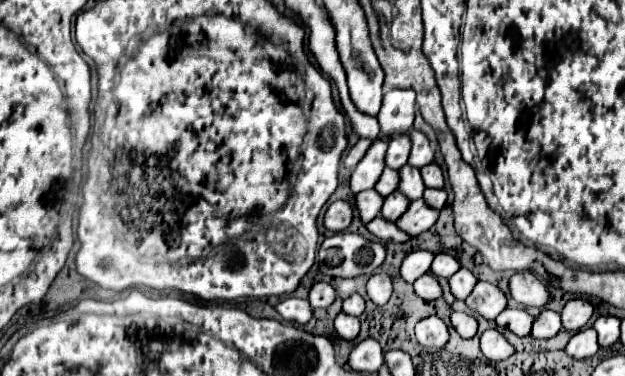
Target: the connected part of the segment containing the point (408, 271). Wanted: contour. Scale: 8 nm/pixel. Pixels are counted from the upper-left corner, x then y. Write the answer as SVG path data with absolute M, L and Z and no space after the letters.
M412 251L406 255L404 263L400 265L400 277L406 281L406 283L414 283L420 275L428 273L430 271L430 263L434 259L434 253L430 251Z

